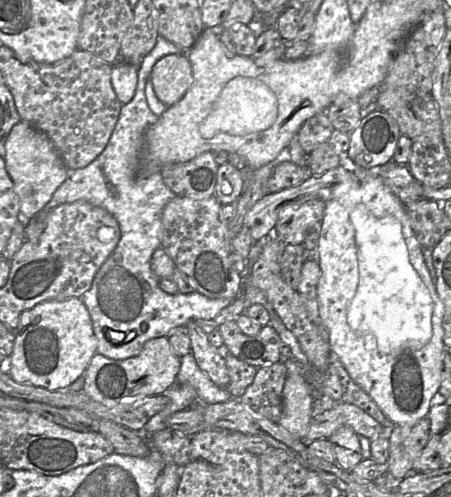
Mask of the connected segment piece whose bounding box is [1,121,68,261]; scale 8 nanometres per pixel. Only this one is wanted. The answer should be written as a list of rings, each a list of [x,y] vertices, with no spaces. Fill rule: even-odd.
[[[25,121],[17,123],[5,142],[6,170],[13,182],[14,191],[19,198],[19,220],[14,225],[6,247],[1,254],[10,261],[26,241],[24,226],[29,219],[39,213],[52,198],[54,192],[67,177],[68,168],[52,141],[40,130]]]

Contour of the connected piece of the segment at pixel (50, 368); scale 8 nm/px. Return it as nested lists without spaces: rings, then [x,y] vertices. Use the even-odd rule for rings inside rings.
[[[81,298],[42,301],[20,316],[15,328],[13,351],[9,356],[9,375],[18,383],[51,391],[62,390],[84,375],[96,350],[97,337]]]

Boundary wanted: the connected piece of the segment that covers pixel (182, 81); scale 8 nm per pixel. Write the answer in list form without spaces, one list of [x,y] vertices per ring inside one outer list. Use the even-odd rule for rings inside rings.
[[[186,53],[169,54],[154,65],[150,80],[158,99],[171,107],[186,94],[193,82],[191,62]]]

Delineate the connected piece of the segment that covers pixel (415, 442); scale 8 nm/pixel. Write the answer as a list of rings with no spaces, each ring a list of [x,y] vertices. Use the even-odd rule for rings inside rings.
[[[427,417],[413,424],[393,426],[389,438],[388,472],[398,480],[411,474],[415,460],[430,437]]]

